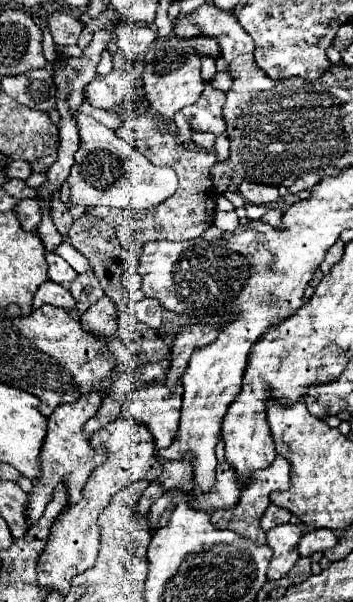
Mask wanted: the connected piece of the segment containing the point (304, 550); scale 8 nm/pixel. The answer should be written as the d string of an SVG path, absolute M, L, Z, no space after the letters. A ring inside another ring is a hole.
M319 528L319 530L311 530L307 534L301 536L297 548L299 548L299 554L301 556L311 556L315 552L323 552L323 550L329 550L337 544L337 536L335 532L331 530L325 530L325 528Z

